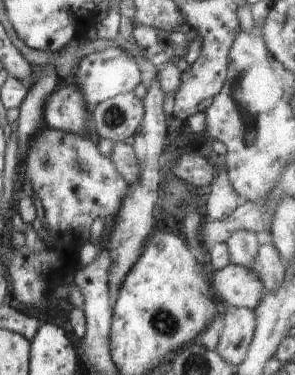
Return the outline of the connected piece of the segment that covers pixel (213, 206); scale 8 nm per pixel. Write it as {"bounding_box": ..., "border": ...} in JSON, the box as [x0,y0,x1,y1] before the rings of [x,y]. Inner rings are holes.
{"bounding_box":[204,168,240,221],"border":[[[227,168],[216,169],[215,180],[208,188],[208,202],[204,208],[204,217],[207,221],[226,219],[240,202],[239,195],[230,184]]]}

